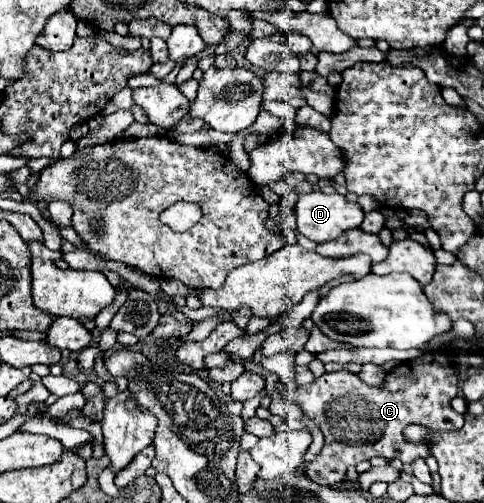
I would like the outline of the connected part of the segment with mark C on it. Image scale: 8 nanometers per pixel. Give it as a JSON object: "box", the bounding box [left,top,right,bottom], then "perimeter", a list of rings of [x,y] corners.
{"box":[289,352,465,484],"perimeter":[[[429,352],[429,354],[423,354],[421,358],[413,360],[411,366],[409,364],[401,364],[401,368],[395,366],[387,374],[387,380],[383,382],[381,388],[371,388],[371,386],[363,384],[359,380],[359,376],[355,376],[351,372],[323,374],[321,378],[315,378],[307,386],[297,386],[297,390],[293,394],[289,394],[291,402],[295,402],[309,420],[315,420],[325,436],[325,444],[323,444],[319,456],[315,458],[315,462],[309,464],[307,476],[311,476],[313,482],[317,482],[317,484],[339,484],[345,478],[349,466],[357,466],[359,462],[371,460],[375,456],[381,456],[385,460],[399,458],[403,464],[411,464],[417,456],[423,456],[423,458],[431,456],[431,450],[425,444],[409,442],[403,436],[403,430],[409,424],[421,424],[429,430],[461,429],[465,420],[449,404],[457,396],[457,390],[459,390],[457,368],[451,362],[451,356],[447,352],[437,352],[437,354]]]}

